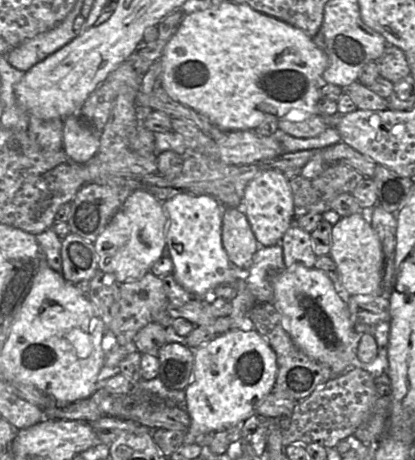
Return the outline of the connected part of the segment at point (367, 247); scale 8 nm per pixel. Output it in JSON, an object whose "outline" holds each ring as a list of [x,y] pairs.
{"outline":[[[367,212],[341,217],[332,227],[331,248],[328,255],[337,267],[339,287],[345,297],[380,295],[384,255],[379,238],[368,222]]]}

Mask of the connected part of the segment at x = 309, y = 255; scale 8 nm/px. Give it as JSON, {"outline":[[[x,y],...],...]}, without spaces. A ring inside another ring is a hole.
{"outline":[[[295,223],[285,232],[280,245],[285,268],[298,264],[306,268],[314,267],[317,256],[312,248],[310,233],[302,230]]]}

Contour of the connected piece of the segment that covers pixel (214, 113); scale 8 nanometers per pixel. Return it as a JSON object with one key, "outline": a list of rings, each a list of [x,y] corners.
{"outline":[[[233,1],[186,13],[159,60],[162,87],[172,99],[191,107],[217,128],[233,131],[254,130],[264,121],[280,120],[289,113],[319,115],[322,75],[329,64],[327,53],[301,29]]]}

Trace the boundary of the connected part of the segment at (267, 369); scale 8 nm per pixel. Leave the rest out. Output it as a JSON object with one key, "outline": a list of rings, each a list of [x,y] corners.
{"outline":[[[231,329],[204,346],[190,349],[194,353],[193,376],[184,391],[185,410],[191,423],[184,444],[201,443],[204,437],[255,414],[259,402],[275,385],[277,375],[276,354],[255,329]]]}

